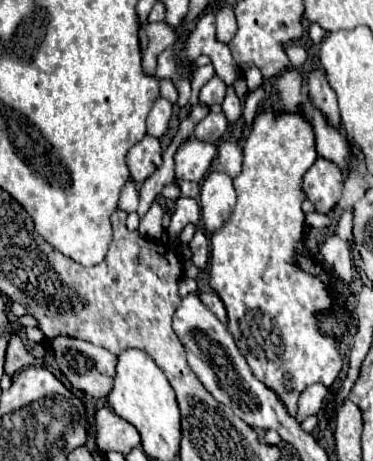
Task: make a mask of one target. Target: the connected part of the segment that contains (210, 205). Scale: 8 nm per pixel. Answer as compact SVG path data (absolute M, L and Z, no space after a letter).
M209 170L209 174L201 184L199 198L203 224L209 232L219 230L227 222L231 210L235 208L235 200L237 196L231 176L221 170Z

